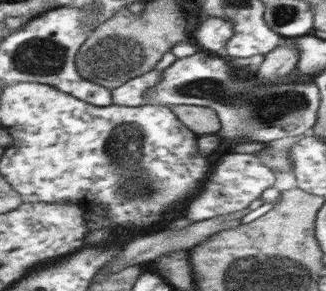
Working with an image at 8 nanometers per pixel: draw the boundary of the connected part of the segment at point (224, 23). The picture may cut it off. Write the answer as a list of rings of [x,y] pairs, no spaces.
[[[207,18],[200,22],[199,28],[193,32],[191,41],[209,54],[225,54],[227,41],[233,36],[235,25],[231,19]]]

